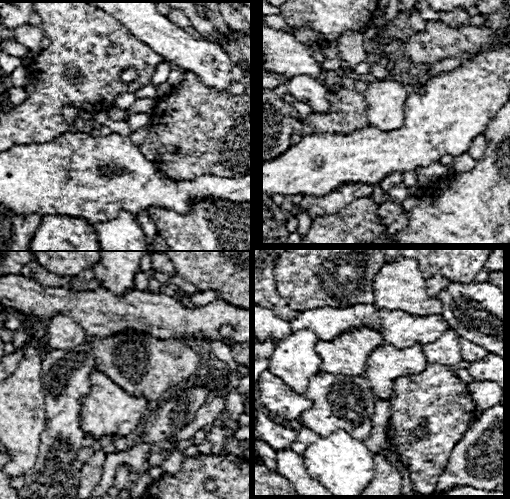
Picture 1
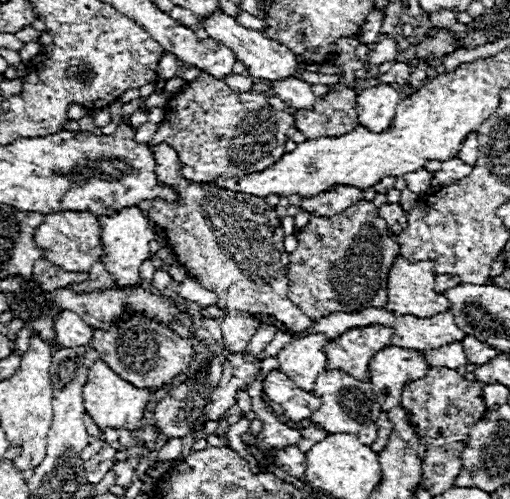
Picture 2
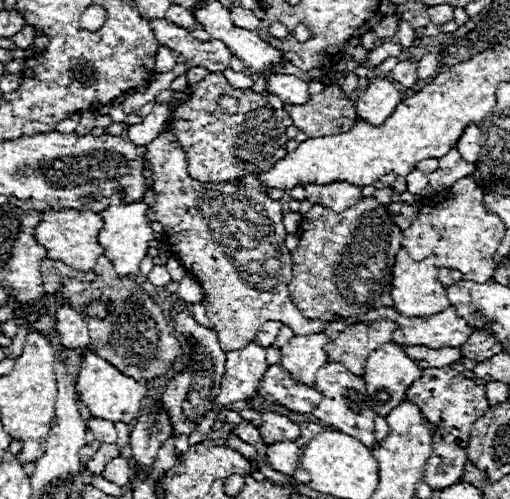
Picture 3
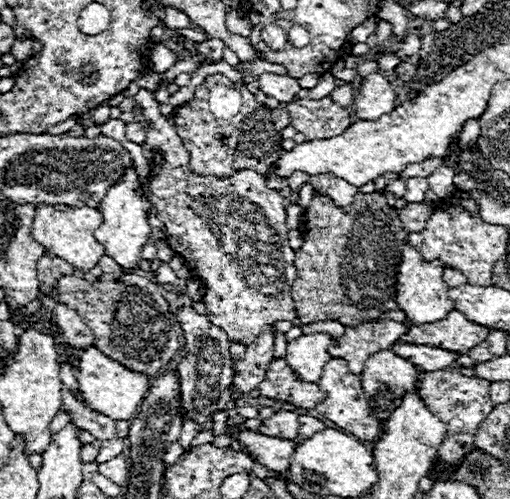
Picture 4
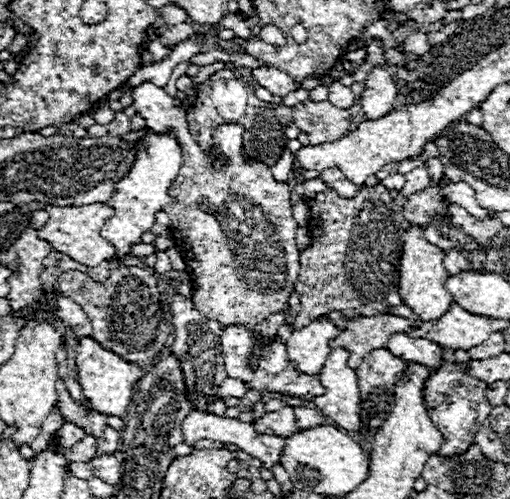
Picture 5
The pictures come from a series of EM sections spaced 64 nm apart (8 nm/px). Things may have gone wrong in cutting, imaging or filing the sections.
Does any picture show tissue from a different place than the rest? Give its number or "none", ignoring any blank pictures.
none

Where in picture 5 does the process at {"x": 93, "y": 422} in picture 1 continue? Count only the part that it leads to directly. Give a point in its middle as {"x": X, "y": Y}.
{"x": 107, "y": 381}

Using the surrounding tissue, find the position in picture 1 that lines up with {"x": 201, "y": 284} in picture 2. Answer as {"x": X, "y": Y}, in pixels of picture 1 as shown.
{"x": 194, "y": 286}

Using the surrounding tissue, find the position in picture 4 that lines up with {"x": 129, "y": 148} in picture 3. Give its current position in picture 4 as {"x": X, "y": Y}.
{"x": 125, "y": 147}

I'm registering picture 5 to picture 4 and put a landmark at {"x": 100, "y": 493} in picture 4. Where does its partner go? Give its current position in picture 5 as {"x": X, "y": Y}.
{"x": 94, "y": 493}

